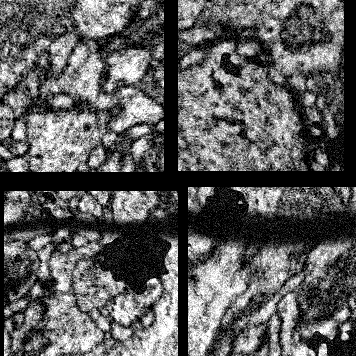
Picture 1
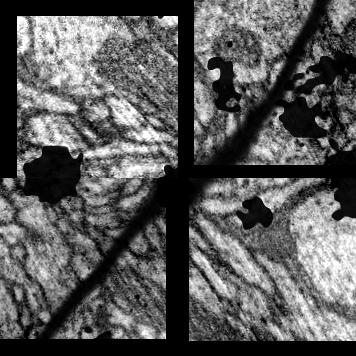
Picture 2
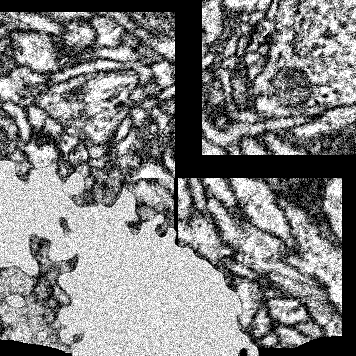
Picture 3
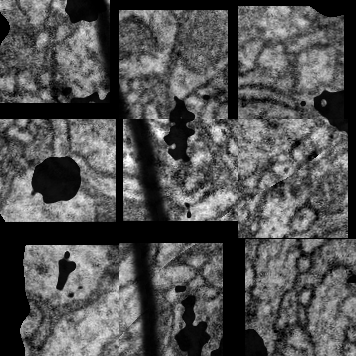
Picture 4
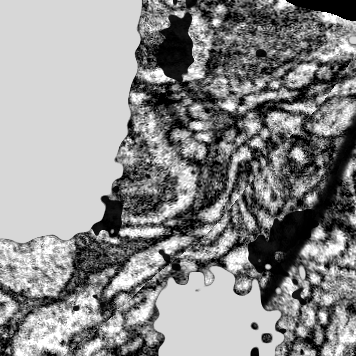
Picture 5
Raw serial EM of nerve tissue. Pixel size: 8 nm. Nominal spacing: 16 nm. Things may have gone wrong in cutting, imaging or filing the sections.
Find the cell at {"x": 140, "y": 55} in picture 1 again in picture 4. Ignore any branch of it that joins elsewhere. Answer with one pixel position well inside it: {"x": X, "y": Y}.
{"x": 314, "y": 67}

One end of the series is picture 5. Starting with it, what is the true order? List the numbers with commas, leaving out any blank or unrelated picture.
5, 2, 3, 4, 1

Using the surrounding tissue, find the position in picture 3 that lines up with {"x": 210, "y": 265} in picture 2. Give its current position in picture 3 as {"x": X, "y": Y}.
{"x": 224, "y": 213}

